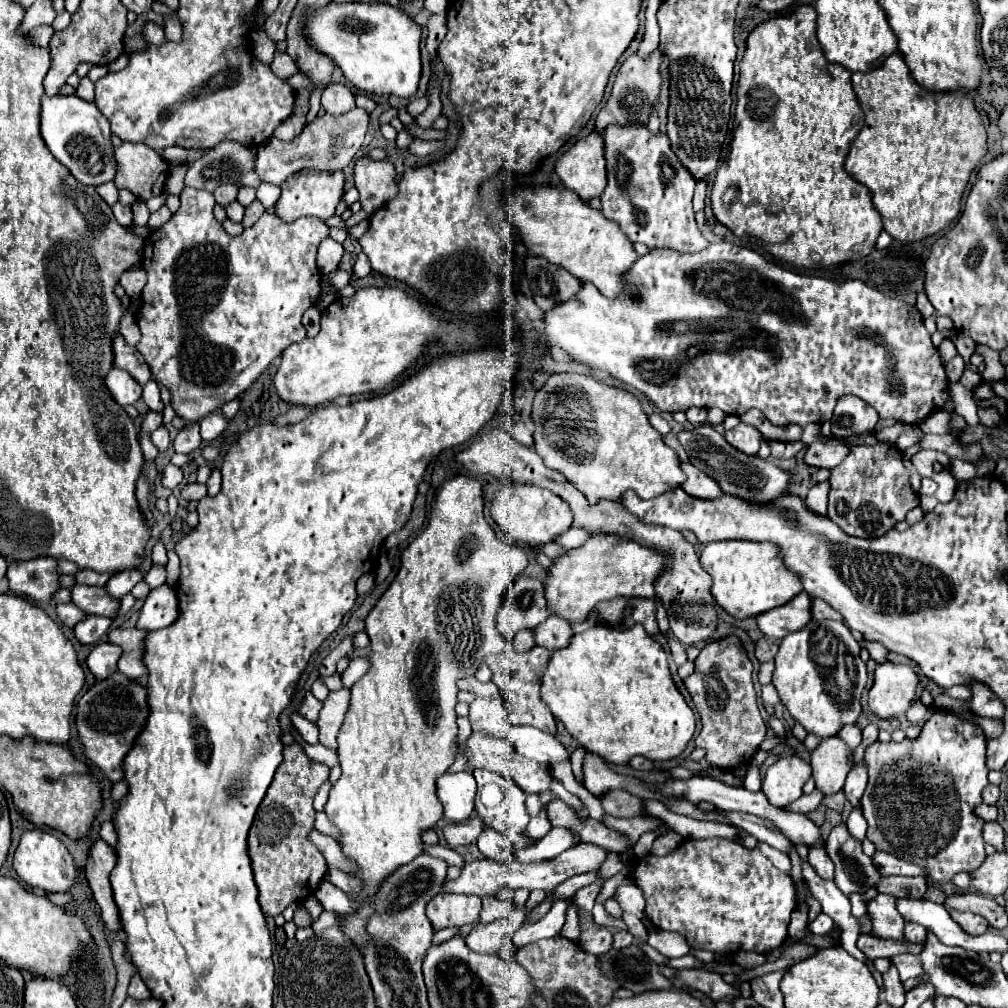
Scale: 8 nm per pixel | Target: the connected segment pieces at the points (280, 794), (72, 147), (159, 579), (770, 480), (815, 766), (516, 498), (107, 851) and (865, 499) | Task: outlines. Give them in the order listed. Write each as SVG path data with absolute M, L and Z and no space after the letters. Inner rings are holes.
M300 744L286 746L284 762L276 770L272 786L268 788L256 812L248 834L248 856L252 860L254 882L258 886L258 902L266 916L274 918L282 914L288 904L298 902L298 898L308 898L308 894L318 890L324 878L326 860L322 852L308 840L308 832L314 828L316 814L312 800L318 788L328 780L328 772L330 768L310 760Z
M44 96L42 98L42 122L40 134L58 162L62 162L72 176L86 186L100 186L114 180L116 160L114 146L110 142L108 118L96 108L94 102L80 100L78 96Z
M152 564L152 568L148 570L148 574L144 576L144 582L150 584L150 588L158 588L166 582L166 566L160 564Z
M702 424L692 430L684 428L676 436L678 436L680 444L684 446L684 450L688 452L690 462L698 470L702 470L710 478L714 478L718 482L718 486L722 488L722 492L736 494L750 502L770 502L770 500L778 498L780 492L786 492L788 476L784 470L772 466L772 462L766 462L758 456L744 456L742 452L736 452L736 448L732 448L732 444L728 444L724 440L724 436L720 432L716 432L710 424Z
M832 736L822 740L812 752L812 778L822 794L836 794L842 790L848 772L852 770L852 750Z
M510 482L498 496L492 498L490 516L500 524L500 528L518 542L518 546L538 546L552 542L554 536L566 532L572 524L572 512L560 496L554 492L548 492L546 488L536 488L530 484Z
M98 838L88 854L86 862L86 878L90 884L90 890L94 894L94 900L98 902L102 910L102 918L106 928L112 932L120 932L120 918L118 918L118 908L112 900L112 888L110 888L110 872L116 866L116 854L110 844L106 844L102 838Z
M878 442L874 446L854 446L852 452L832 468L828 518L836 522L846 534L860 538L876 538L904 520L908 510L920 504L920 496L912 490L910 472L902 464L902 454L896 444Z

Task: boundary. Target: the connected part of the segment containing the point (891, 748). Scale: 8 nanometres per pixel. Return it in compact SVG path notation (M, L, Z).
M954 712L934 714L922 726L916 740L874 742L866 748L864 762L868 768L868 786L860 800L860 808L868 822L866 838L876 850L920 864L932 882L952 882L958 872L974 872L984 862L984 820L976 816L974 810L982 804L982 790L988 784L986 736L974 720L960 718Z

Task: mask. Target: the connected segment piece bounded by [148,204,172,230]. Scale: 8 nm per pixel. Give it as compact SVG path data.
M164 204L162 208L151 213L148 221L148 227L151 228L151 230L156 230L165 224L171 218L171 216L172 213L170 210L168 210L168 208L166 208L166 204Z

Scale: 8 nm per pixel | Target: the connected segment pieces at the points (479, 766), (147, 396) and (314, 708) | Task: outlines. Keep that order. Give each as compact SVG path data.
M472 732L470 738L464 742L464 744L456 744L456 750L458 754L462 752L468 760L468 768L474 772L474 770L488 770L488 772L496 772L496 774L502 774L504 778L510 778L510 780L516 780L516 784L532 794L532 792L550 792L550 784L552 784L552 774L550 774L550 768L546 764L538 764L534 760L528 760L524 756L520 756L512 744L508 744L508 740L504 738L496 738L496 736L488 736L486 732Z
M150 380L144 390L142 390L142 400L148 404L150 410L162 414L162 400L160 400L160 390L158 390L158 384L154 380Z
M308 692L306 698L304 698L304 702L302 702L302 706L300 706L300 710L298 710L298 714L302 714L306 720L310 720L310 722L316 724L320 710L322 710L322 702L318 698L314 698L312 692Z

